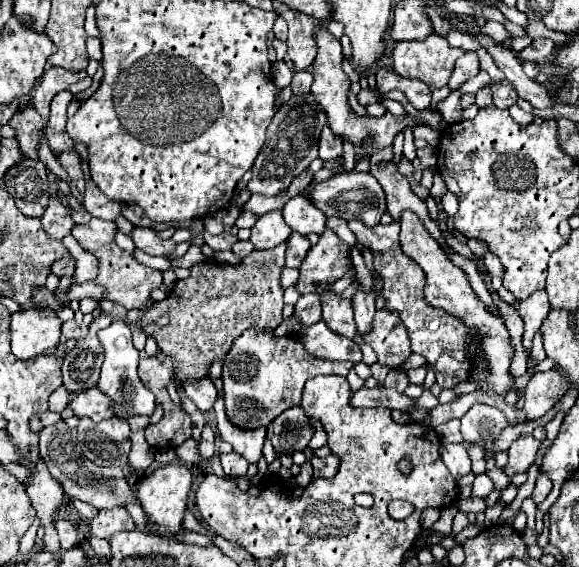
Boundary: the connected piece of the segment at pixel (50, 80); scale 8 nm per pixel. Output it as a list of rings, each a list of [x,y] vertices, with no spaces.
[[[50,67],[44,75],[42,82],[36,87],[33,93],[33,103],[36,111],[42,115],[42,119],[46,121],[50,113],[50,101],[58,91],[64,91],[70,83],[80,81],[86,75],[86,71],[80,73],[70,73],[64,71],[60,67]]]

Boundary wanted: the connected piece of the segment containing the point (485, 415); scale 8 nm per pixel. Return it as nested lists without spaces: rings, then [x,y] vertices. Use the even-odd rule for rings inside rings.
[[[472,405],[462,417],[462,437],[474,445],[482,445],[486,451],[486,469],[494,469],[494,441],[500,431],[508,427],[506,415],[490,405]]]

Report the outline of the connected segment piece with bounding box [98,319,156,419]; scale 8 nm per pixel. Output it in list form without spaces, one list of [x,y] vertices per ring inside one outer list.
[[[118,319],[110,327],[102,329],[98,333],[98,339],[104,345],[104,353],[106,353],[106,359],[104,359],[102,371],[100,371],[98,387],[100,387],[100,391],[104,391],[104,395],[108,395],[112,399],[112,407],[116,407],[116,417],[120,417],[120,419],[128,419],[128,417],[134,417],[134,415],[152,417],[152,413],[156,409],[156,399],[144,387],[144,383],[140,381],[140,377],[136,373],[140,351],[132,345],[130,327],[124,321]]]

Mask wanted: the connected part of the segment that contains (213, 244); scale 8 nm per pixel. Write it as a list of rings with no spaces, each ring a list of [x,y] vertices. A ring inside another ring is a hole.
[[[224,231],[224,233],[220,233],[220,235],[204,233],[204,241],[206,241],[206,243],[210,245],[210,249],[214,249],[214,251],[228,251],[228,249],[232,249],[232,245],[238,241],[238,237],[232,235],[232,233],[228,233],[228,231]]]

